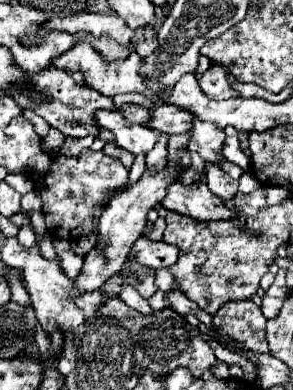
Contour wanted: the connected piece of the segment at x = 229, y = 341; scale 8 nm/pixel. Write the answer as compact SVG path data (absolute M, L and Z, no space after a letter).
M251 300L223 304L213 316L215 338L223 346L231 350L241 350L249 358L255 358L255 354L269 354L265 324L267 318L261 314L261 308Z

